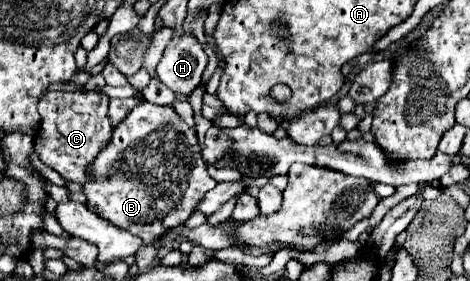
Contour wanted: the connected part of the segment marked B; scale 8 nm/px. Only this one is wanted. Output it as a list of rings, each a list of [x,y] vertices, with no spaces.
[[[141,102],[135,106],[129,116],[113,130],[109,144],[89,164],[87,178],[93,178],[83,184],[87,208],[97,216],[109,220],[109,224],[139,236],[143,240],[143,246],[155,242],[157,238],[163,238],[167,230],[183,226],[187,218],[197,210],[205,194],[217,186],[217,182],[207,174],[195,130],[181,122],[171,106],[155,106],[151,102]]]

